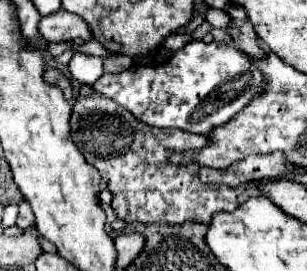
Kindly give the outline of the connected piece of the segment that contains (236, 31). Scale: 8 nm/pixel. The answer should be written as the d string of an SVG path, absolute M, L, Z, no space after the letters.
M233 19L231 21L231 39L233 39L233 45L237 49L241 49L243 53L247 53L255 59L267 59L267 53L257 43L257 35L255 35L249 19L245 19L245 21Z

